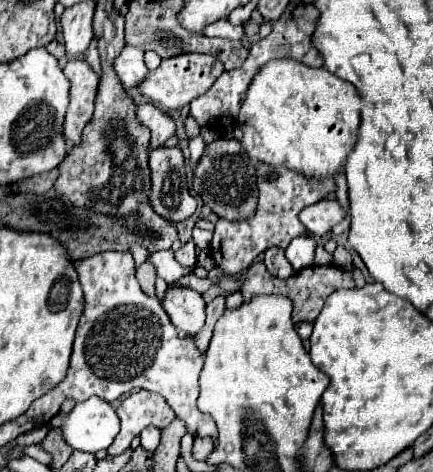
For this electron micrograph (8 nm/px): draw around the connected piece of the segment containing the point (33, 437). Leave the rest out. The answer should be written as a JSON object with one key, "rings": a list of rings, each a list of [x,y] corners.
{"rings":[[[48,427],[34,429],[34,431],[24,433],[22,437],[18,437],[18,439],[16,439],[16,443],[18,443],[18,445],[38,445],[38,443],[46,437],[46,433],[48,433]]]}

